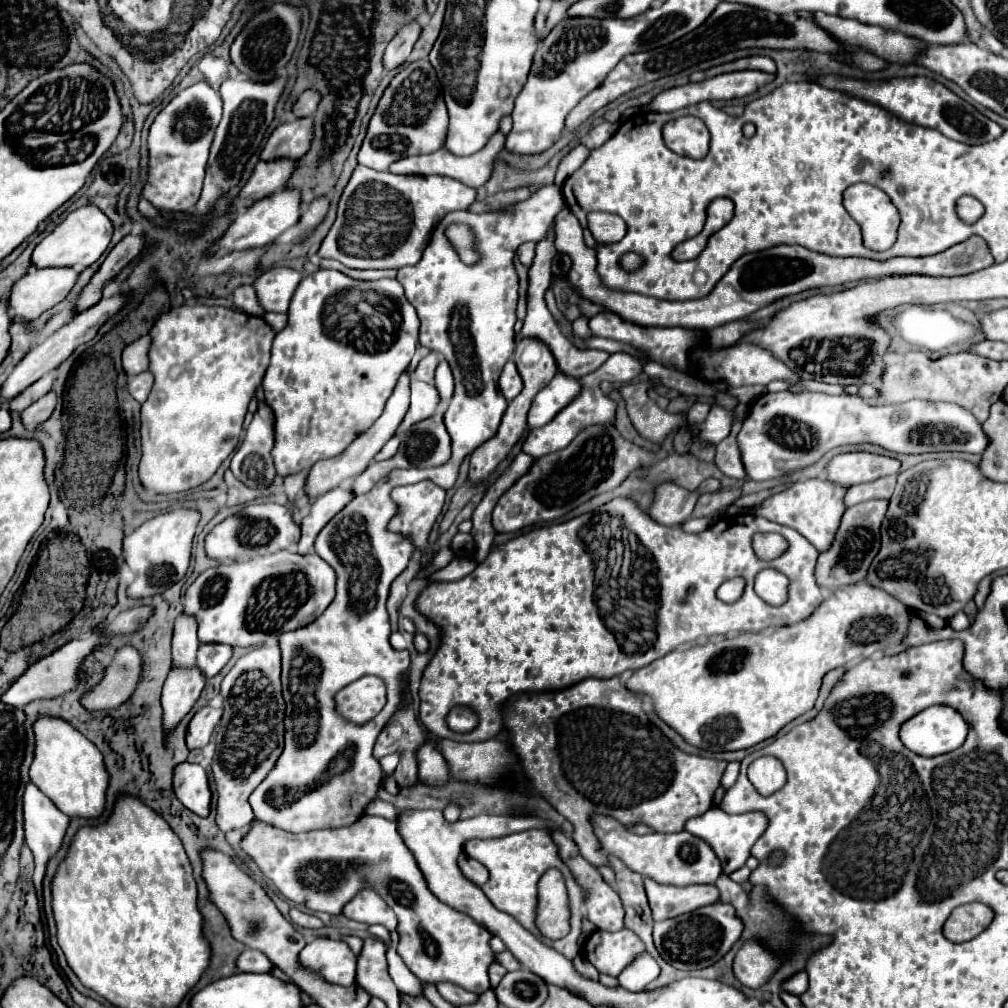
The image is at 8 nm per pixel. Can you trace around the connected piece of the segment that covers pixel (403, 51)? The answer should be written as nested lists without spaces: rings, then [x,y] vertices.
[[[409,21],[405,23],[397,35],[389,41],[387,49],[385,49],[385,57],[383,57],[383,63],[385,63],[385,69],[391,71],[395,67],[399,67],[401,63],[405,63],[409,59],[409,53],[417,41],[421,33],[421,25],[419,21]]]

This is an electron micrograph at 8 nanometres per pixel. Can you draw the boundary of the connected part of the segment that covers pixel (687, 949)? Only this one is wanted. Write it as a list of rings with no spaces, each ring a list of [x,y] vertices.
[[[709,905],[695,909],[693,913],[683,913],[673,919],[663,919],[653,923],[653,939],[659,955],[675,969],[705,969],[717,963],[741,937],[741,919],[731,905]]]

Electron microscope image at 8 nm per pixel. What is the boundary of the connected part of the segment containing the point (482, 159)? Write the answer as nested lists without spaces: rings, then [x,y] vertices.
[[[499,131],[497,135],[493,135],[489,139],[489,145],[485,145],[485,149],[481,149],[481,153],[475,153],[475,155],[459,157],[453,155],[445,147],[437,149],[435,153],[429,153],[429,155],[417,155],[417,157],[405,157],[401,161],[395,161],[389,171],[391,173],[399,173],[399,175],[445,175],[445,177],[451,177],[451,179],[457,179],[461,181],[463,185],[469,185],[469,187],[481,187],[489,181],[491,173],[493,173],[493,163],[495,163],[495,157],[497,153],[505,147],[505,135]]]

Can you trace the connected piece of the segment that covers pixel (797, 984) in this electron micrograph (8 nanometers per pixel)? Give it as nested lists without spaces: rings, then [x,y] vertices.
[[[805,971],[795,973],[795,975],[789,977],[787,981],[783,981],[781,987],[783,987],[783,991],[787,991],[787,993],[801,995],[801,993],[807,989],[807,973],[805,973]]]

